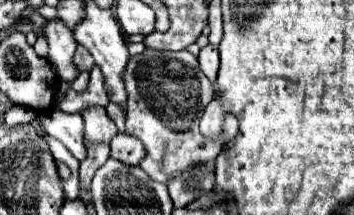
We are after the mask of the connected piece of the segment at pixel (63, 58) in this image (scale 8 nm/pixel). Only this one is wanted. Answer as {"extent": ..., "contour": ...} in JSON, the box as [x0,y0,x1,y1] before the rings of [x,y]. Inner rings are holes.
{"extent":[45,19,79,85],"contour":[[[51,19],[45,29],[45,35],[49,39],[47,59],[51,63],[53,73],[61,83],[71,85],[79,77],[77,65],[73,65],[73,53],[77,47],[73,31],[67,29],[61,19]]]}

